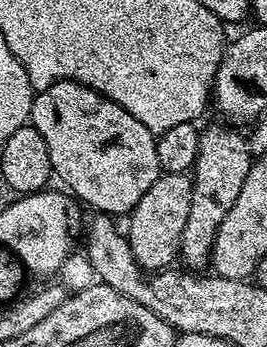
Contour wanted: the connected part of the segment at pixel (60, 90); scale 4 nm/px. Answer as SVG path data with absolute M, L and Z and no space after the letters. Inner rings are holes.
M54 82L49 88L38 91L35 94L35 103L31 106L29 122L45 139L45 148L49 148L54 177L60 178L64 182L62 185L84 207L92 206L92 211L108 216L130 215L137 200L141 200L141 196L149 192L149 188L160 176L156 135L152 134L149 128L145 128L141 120L125 112L125 108L118 106L114 100L104 98L96 90L90 90L88 86L82 86L79 82Z

